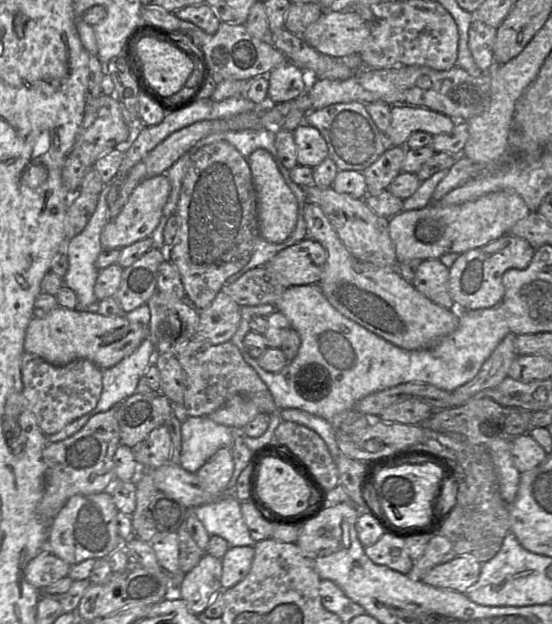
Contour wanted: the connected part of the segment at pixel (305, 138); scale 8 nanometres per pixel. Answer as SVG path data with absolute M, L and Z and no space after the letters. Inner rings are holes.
M304 122L294 131L297 163L315 168L328 157L328 146L321 133Z

